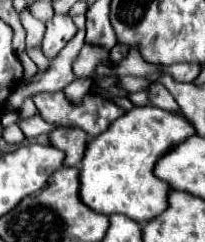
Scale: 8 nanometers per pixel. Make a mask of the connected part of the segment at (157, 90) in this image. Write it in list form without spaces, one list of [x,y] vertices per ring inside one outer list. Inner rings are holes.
[[[152,83],[150,89],[152,89],[152,91],[148,91],[148,95],[150,95],[150,103],[152,103],[152,105],[156,105],[156,107],[160,107],[160,109],[164,109],[164,111],[174,111],[174,113],[178,113],[178,103],[174,101],[174,97],[172,97],[160,83]]]

